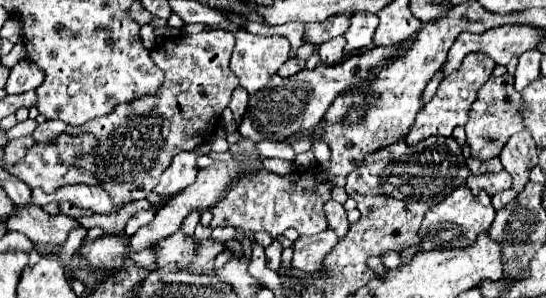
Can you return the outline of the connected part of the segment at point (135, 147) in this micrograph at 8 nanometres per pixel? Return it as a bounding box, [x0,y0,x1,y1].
[32,30,238,206]

